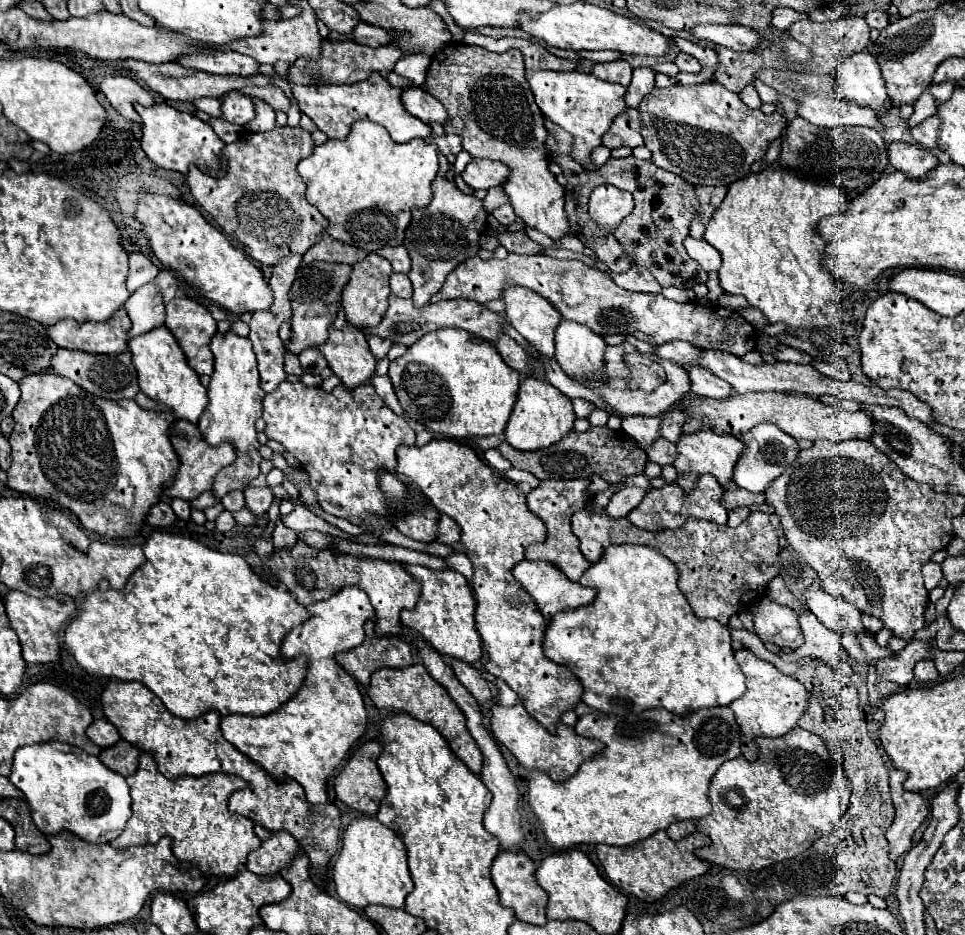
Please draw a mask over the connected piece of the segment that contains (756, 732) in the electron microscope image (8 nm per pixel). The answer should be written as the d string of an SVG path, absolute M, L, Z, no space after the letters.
M749 649L735 651L735 659L737 659L741 671L745 673L747 691L741 699L735 699L729 707L733 709L735 719L741 727L741 741L743 741L741 753L749 761L755 761L757 759L755 739L761 735L763 737L781 737L781 735L789 733L791 729L795 729L799 717L807 711L809 691L795 677L783 675L775 665L755 657Z

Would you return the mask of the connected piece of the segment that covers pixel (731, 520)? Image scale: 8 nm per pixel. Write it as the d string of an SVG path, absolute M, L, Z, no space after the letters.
M742 507L733 511L729 511L727 525L729 527L737 527L747 518L747 510L750 509L747 507Z

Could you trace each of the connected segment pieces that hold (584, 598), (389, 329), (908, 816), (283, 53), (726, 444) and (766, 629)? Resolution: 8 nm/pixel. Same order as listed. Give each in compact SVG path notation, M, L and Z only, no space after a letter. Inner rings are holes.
M523 559L521 563L517 563L513 567L513 575L523 585L523 589L527 589L531 593L531 597L537 603L537 609L543 613L545 619L551 619L561 609L575 609L575 607L587 605L597 595L595 589L583 587L583 585L571 581L567 575L563 575L563 571L557 571L557 567L553 563L547 563L547 561L527 561L527 559Z
M389 295L389 309L387 309L383 321L377 327L367 329L365 333L367 335L379 335L383 339L391 339L393 343L411 345L429 331L435 331L435 329L441 329L441 327L457 327L457 329L465 329L465 331L469 331L469 333L473 333L473 335L477 335L481 339L497 341L499 335L503 333L503 323L505 323L505 315L491 311L487 305L467 301L467 299L427 303L425 307L417 309L417 307L413 307L411 299L401 299L401 297Z
M897 769L889 771L891 779L891 799L895 805L895 819L891 827L887 829L887 841L889 841L889 859L897 861L901 855L905 855L913 845L913 833L927 817L927 805L921 799L919 793L911 793L903 789L907 773L901 773Z
M307 7L303 13L289 21L275 21L263 19L263 31L259 37L251 39L239 39L239 43L231 43L231 47L215 47L215 49L233 49L239 53L249 55L260 64L274 65L278 61L295 63L297 59L317 61L321 57L321 35L315 25L315 15Z
M711 429L693 433L693 435L681 435L681 439L677 443L679 457L673 463L679 473L677 485L681 485L685 493L691 493L697 483L695 479L699 479L705 473L711 473L721 483L721 487L727 487L733 481L733 469L735 469L735 463L737 463L743 449L745 449L745 445L737 437L715 435Z
M761 597L753 605L755 633L763 643L773 643L779 647L797 649L803 645L803 631L799 627L799 615L783 605Z

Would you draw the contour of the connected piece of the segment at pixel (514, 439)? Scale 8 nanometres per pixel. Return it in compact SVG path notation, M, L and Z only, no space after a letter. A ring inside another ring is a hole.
M525 377L521 381L521 389L517 395L517 403L513 407L513 413L509 417L507 429L505 429L505 441L521 451L535 451L543 449L547 445L557 443L563 439L569 431L573 431L575 411L571 405L571 399L563 395L559 389L555 389L549 381L539 381L535 377Z

